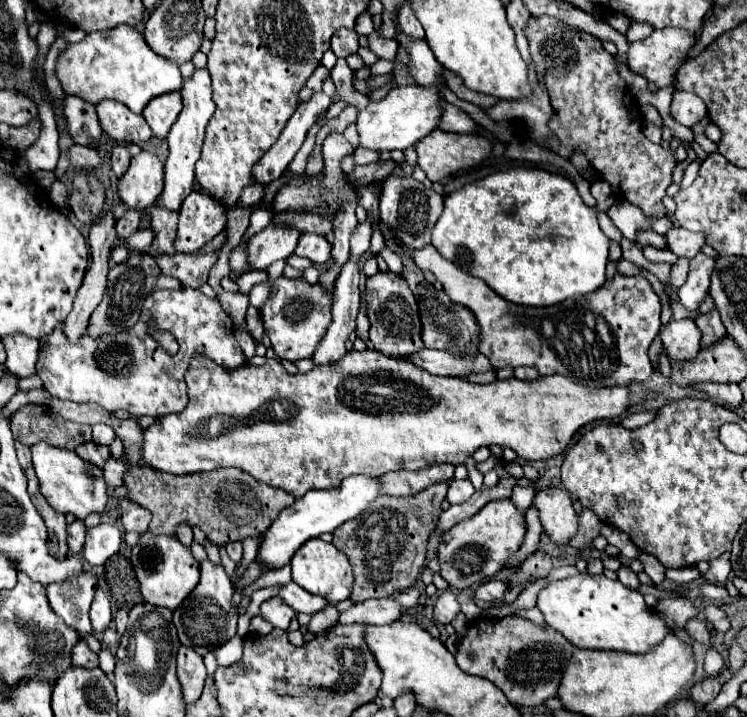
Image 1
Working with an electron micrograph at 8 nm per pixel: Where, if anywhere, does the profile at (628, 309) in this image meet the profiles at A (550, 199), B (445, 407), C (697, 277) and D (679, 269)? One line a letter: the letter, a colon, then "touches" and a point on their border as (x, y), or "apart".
A: touches (502, 296)
B: touches (582, 384)
C: apart
D: apart

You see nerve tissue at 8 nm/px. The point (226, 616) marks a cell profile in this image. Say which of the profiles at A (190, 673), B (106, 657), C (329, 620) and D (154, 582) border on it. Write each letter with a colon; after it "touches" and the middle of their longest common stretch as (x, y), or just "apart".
A: touches (193, 650)
B: apart
C: apart
D: touches (193, 589)

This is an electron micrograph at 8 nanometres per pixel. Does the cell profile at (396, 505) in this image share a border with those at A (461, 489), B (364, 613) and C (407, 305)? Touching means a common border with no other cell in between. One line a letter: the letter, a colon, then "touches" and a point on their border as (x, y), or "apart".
A: touches (447, 490)
B: touches (384, 597)
C: apart

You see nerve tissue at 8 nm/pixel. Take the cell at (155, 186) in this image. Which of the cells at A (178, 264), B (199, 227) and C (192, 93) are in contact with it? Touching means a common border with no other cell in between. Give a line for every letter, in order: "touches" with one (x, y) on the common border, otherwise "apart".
A: apart
B: apart
C: touches (163, 183)

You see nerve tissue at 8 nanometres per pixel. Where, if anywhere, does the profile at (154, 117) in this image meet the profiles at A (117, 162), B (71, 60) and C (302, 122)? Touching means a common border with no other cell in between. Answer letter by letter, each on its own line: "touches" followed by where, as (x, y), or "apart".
A: apart
B: touches (157, 96)
C: apart

